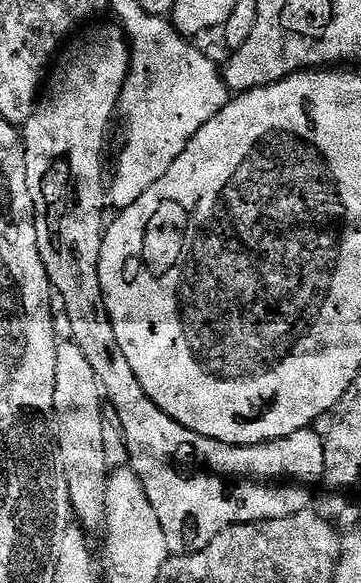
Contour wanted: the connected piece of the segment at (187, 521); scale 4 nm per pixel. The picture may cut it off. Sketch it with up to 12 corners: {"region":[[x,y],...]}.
{"region":[[83,35],[19,137],[50,287],[170,555],[306,509],[313,428],[228,446],[145,395],[98,282],[131,47]]}

